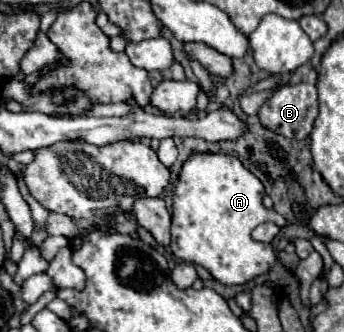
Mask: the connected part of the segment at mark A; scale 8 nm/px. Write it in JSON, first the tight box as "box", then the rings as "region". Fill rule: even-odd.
{"box":[172,154,289,284],"region":[[[190,154],[182,164],[178,184],[174,190],[174,206],[172,206],[172,252],[176,258],[204,266],[218,282],[222,284],[246,284],[256,276],[264,274],[274,264],[274,252],[270,244],[254,242],[250,232],[262,224],[273,222],[279,227],[289,225],[276,210],[268,210],[262,204],[264,198],[264,184],[242,166],[236,156],[228,154]]]}

